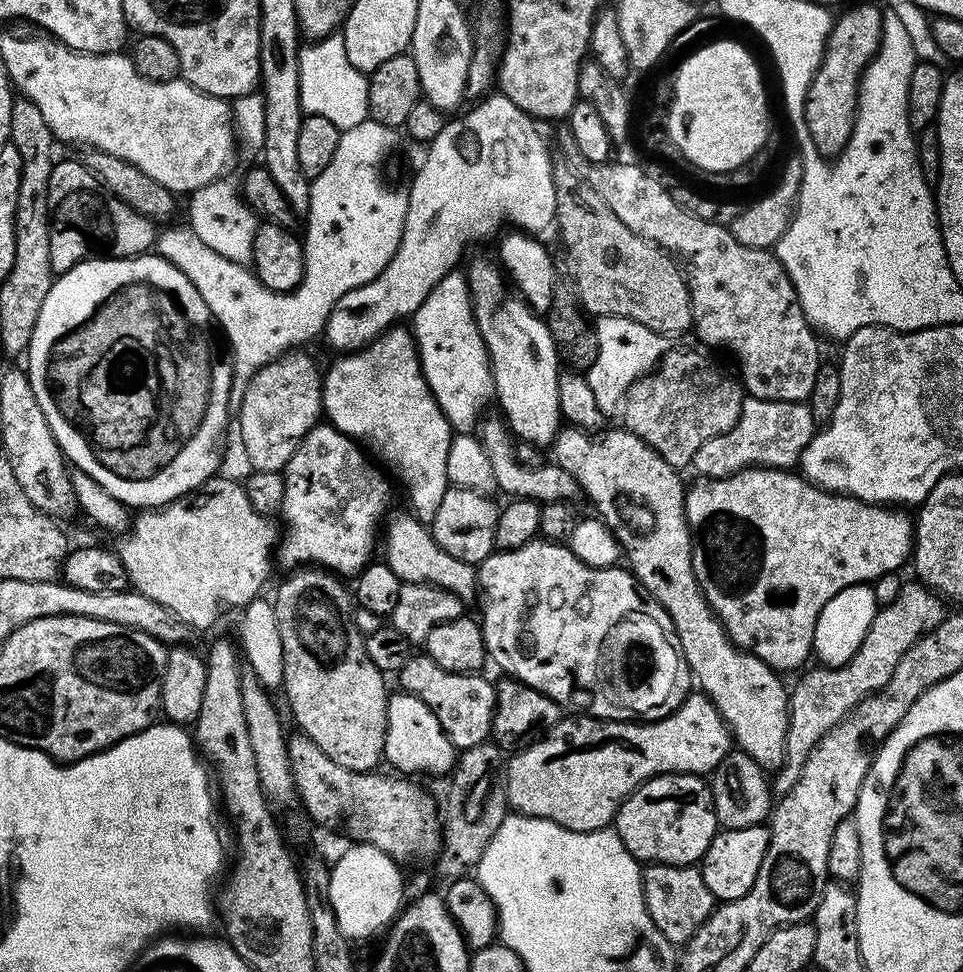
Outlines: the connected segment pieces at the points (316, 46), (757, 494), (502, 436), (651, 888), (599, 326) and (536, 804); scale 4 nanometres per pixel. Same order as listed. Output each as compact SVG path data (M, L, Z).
M333 34L300 49L300 107L310 116L321 116L340 129L356 126L368 115L368 76L350 66L343 35Z
M743 468L741 472L735 472L729 476L723 476L722 478L714 478L709 480L707 478L697 479L697 484L689 483L684 493L684 509L686 510L686 522L688 523L688 530L690 532L690 538L692 539L692 566L694 568L694 578L698 582L698 586L702 590L702 594L706 598L706 602L712 608L712 612L720 619L720 623L723 624L724 629L728 631L728 636L732 639L739 648L750 650L752 655L756 656L762 662L766 662L777 673L785 674L784 672L792 672L795 668L803 669L805 665L809 663L810 657L813 655L812 643L814 642L814 626L818 622L818 614L822 610L822 606L826 606L826 602L830 598L834 598L834 594L838 594L842 590L846 590L850 586L855 584L866 584L876 580L883 572L900 572L903 569L903 564L909 563L912 554L912 545L914 543L914 520L911 515L907 516L907 511L901 510L896 506L881 506L878 504L868 504L865 500L859 500L853 496L845 496L839 492L828 492L824 488L819 488L817 484L811 484L809 480L805 480L803 475L797 474L792 470L785 470L782 468Z
M496 415L497 417L490 416L479 425L478 439L483 444L486 454L489 456L490 464L493 466L495 487L497 489L500 487L505 492L505 497L521 496L522 498L539 500L541 504L549 504L555 500L568 502L573 499L571 496L579 497L581 495L578 482L574 482L574 478L570 478L570 474L566 474L566 470L562 470L559 464L549 462L548 465L545 463L543 466L535 468L520 464L515 456L514 437L507 423L499 415Z
M649 864L643 869L644 901L646 910L658 926L658 930L674 946L687 944L689 938L698 930L700 924L708 920L708 915L717 907L718 901L710 894L706 882L700 877L700 869L683 864Z
M601 316L594 327L598 338L598 358L594 358L594 366L588 368L586 375L598 406L602 406L605 414L612 414L615 408L617 411L621 407L628 387L660 363L670 347L670 340L630 318Z
M699 690L687 696L669 716L651 722L600 720L587 714L573 717L573 720L561 718L532 743L513 751L507 757L504 769L504 789L513 813L549 820L571 832L595 832L609 827L616 819L620 803L651 776L661 776L664 772L711 774L718 762L722 762L734 748L732 733L712 701Z

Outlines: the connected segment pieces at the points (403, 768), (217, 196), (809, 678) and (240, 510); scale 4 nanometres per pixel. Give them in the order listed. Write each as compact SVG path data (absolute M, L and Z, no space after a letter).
M393 691L388 698L386 710L386 742L384 743L384 760L392 763L397 773L416 774L412 772L429 772L432 776L451 773L458 759L458 750L446 738L434 710L414 698L408 692Z
M228 178L216 180L213 184L207 184L191 193L188 204L187 223L194 234L202 238L206 245L210 246L223 258L242 265L247 265L252 258L252 243L256 233L258 217L244 202L240 189L235 183L231 184Z
M919 582L901 583L898 598L894 598L894 602L883 605L877 611L874 622L870 622L866 638L862 638L862 646L858 646L850 662L846 662L840 668L809 667L803 673L805 676L797 682L796 689L791 689L788 701L787 752L782 767L774 776L774 788L777 793L790 791L799 777L800 765L808 757L808 752L814 750L817 742L830 729L838 726L838 722L845 720L848 713L853 712L866 697L884 688L886 682L890 682L890 674L894 674L894 666L902 662L902 654L906 654L906 650L910 650L910 646L914 646L914 642L918 642L921 636L937 628L945 615L945 601L932 589Z
M223 474L211 476L205 484L201 484L193 492L179 496L177 500L171 500L169 504L164 504L160 508L141 511L137 516L140 517L137 520L135 517L127 531L119 537L121 540L118 555L128 575L128 583L135 591L146 594L146 598L154 598L154 602L160 602L162 606L166 606L166 610L178 614L178 618L182 618L182 622L186 622L189 629L208 628L219 618L223 608L243 609L245 604L249 604L251 600L257 599L261 595L260 587L267 582L268 571L274 568L274 549L278 543L278 528L277 525L275 528L271 524L273 521L269 517L258 514L258 510L254 510L254 506L250 506L250 498L246 498L246 490L239 479L237 481L227 480Z

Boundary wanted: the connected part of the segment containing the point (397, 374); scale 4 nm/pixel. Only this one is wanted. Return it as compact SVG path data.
M404 326L387 328L377 340L371 340L365 348L335 357L336 361L329 366L328 372L326 368L322 376L324 389L322 412L327 423L333 428L366 446L367 451L389 473L397 472L400 475L400 480L408 491L408 500L412 503L411 515L421 520L423 524L431 525L434 514L438 514L438 505L441 504L450 486L447 478L447 455L454 430L446 414L442 414L426 382L420 366L420 351L416 349L416 337L407 327L400 327Z

